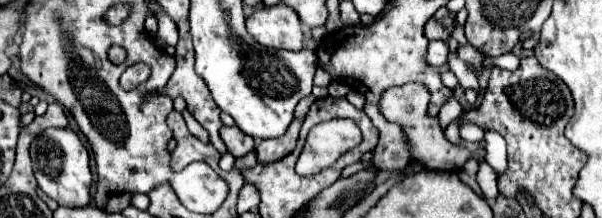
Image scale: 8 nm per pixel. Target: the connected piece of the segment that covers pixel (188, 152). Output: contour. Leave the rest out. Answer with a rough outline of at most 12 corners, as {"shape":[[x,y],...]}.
{"shape":[[173,110],[167,124],[177,148],[171,168],[205,160],[219,168],[221,154],[187,130],[181,112]]}

